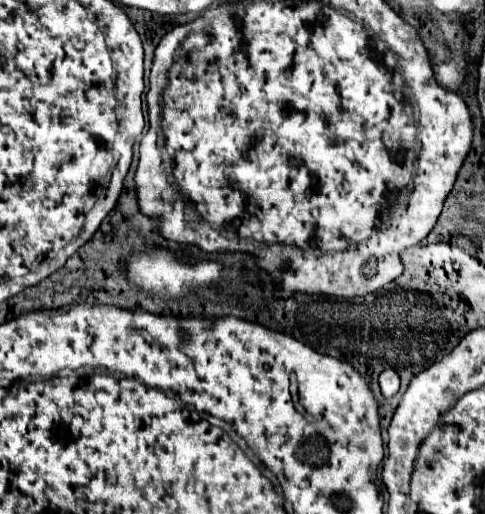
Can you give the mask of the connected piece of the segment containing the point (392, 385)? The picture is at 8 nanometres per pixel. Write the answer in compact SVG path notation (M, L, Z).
M386 369L380 373L380 391L386 399L390 399L400 387L400 377L394 369Z

